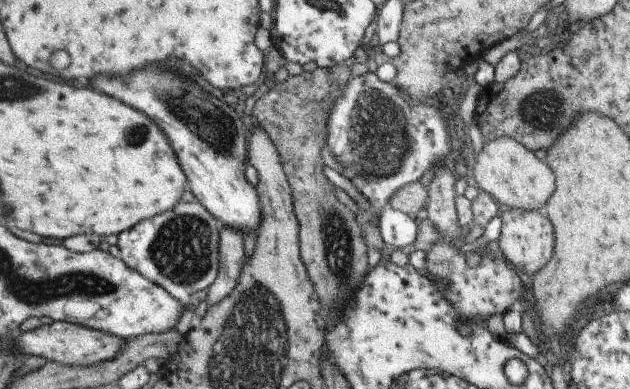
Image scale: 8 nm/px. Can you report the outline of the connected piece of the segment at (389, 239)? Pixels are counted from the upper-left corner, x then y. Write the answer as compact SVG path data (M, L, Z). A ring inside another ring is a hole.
M380 210L376 214L376 227L389 249L411 250L416 239L418 225L412 217L393 210Z

